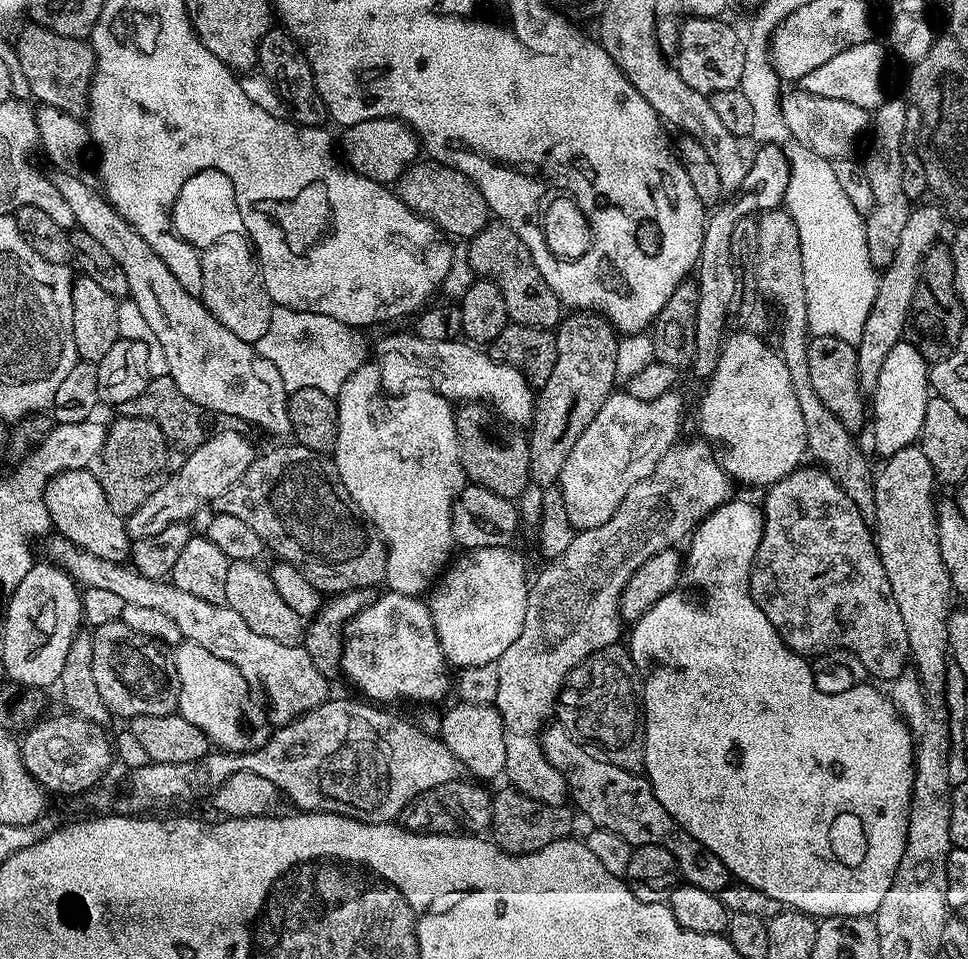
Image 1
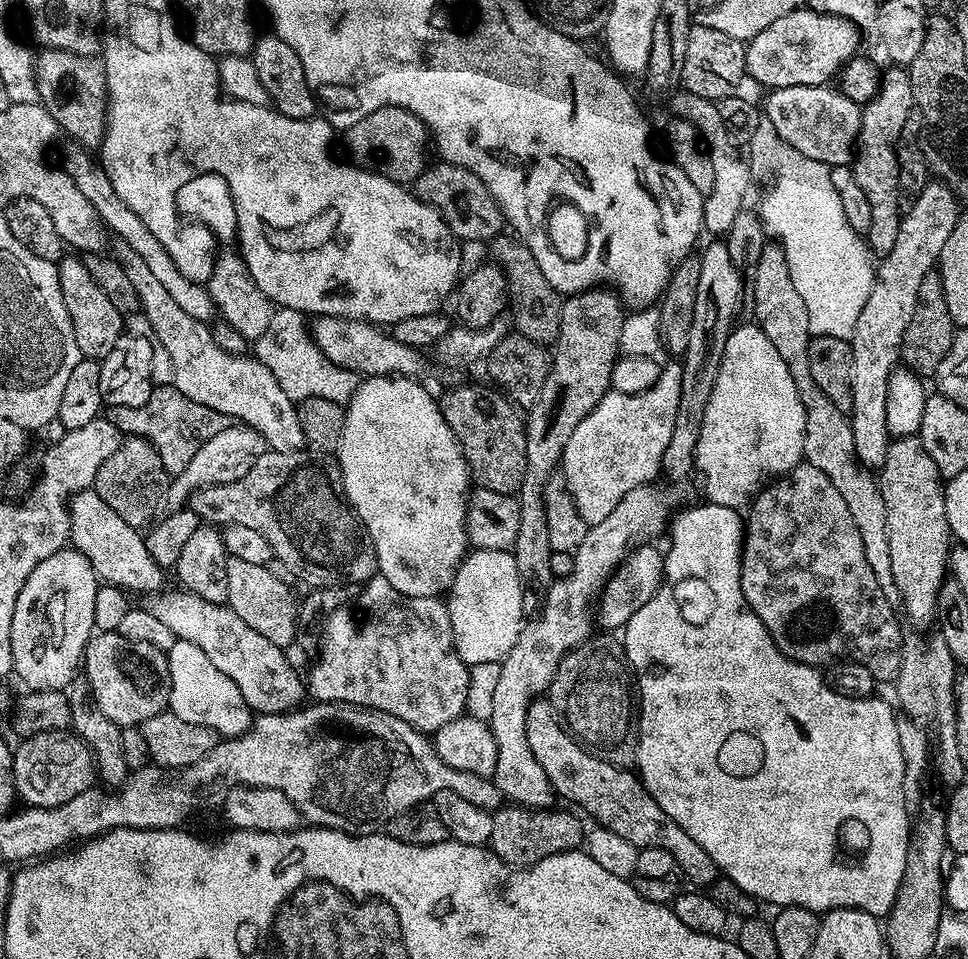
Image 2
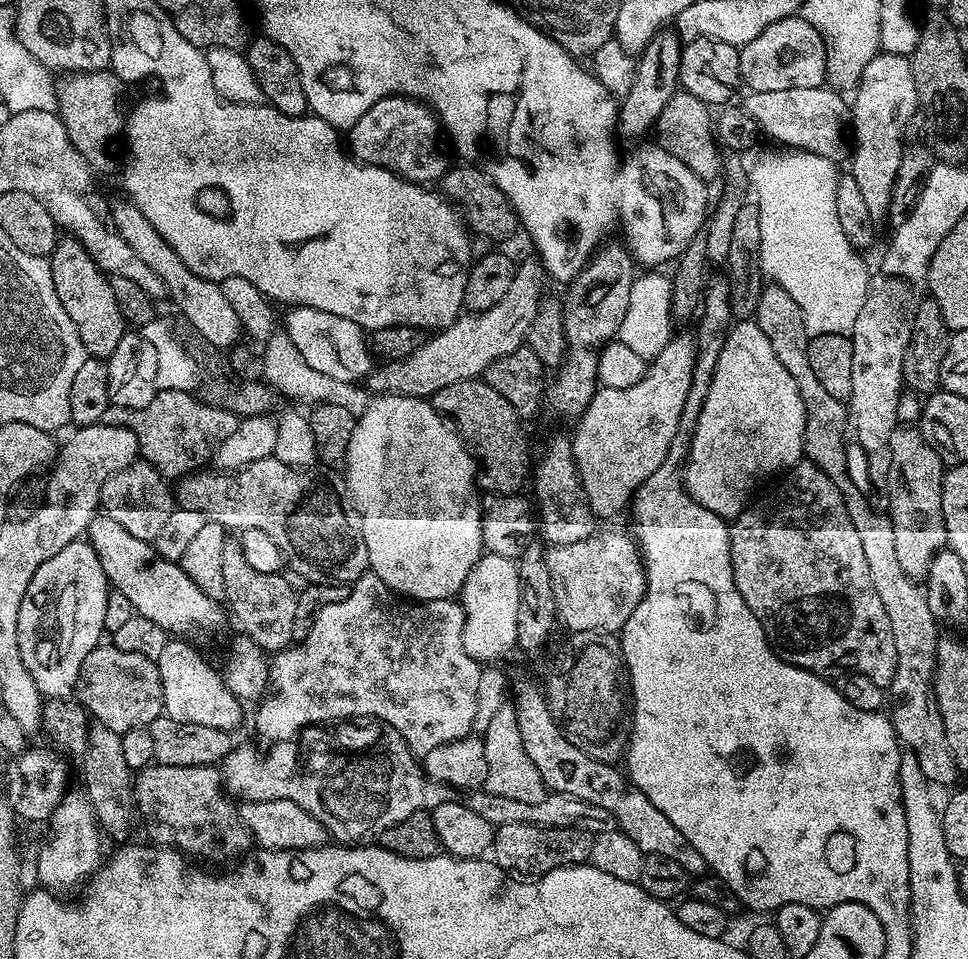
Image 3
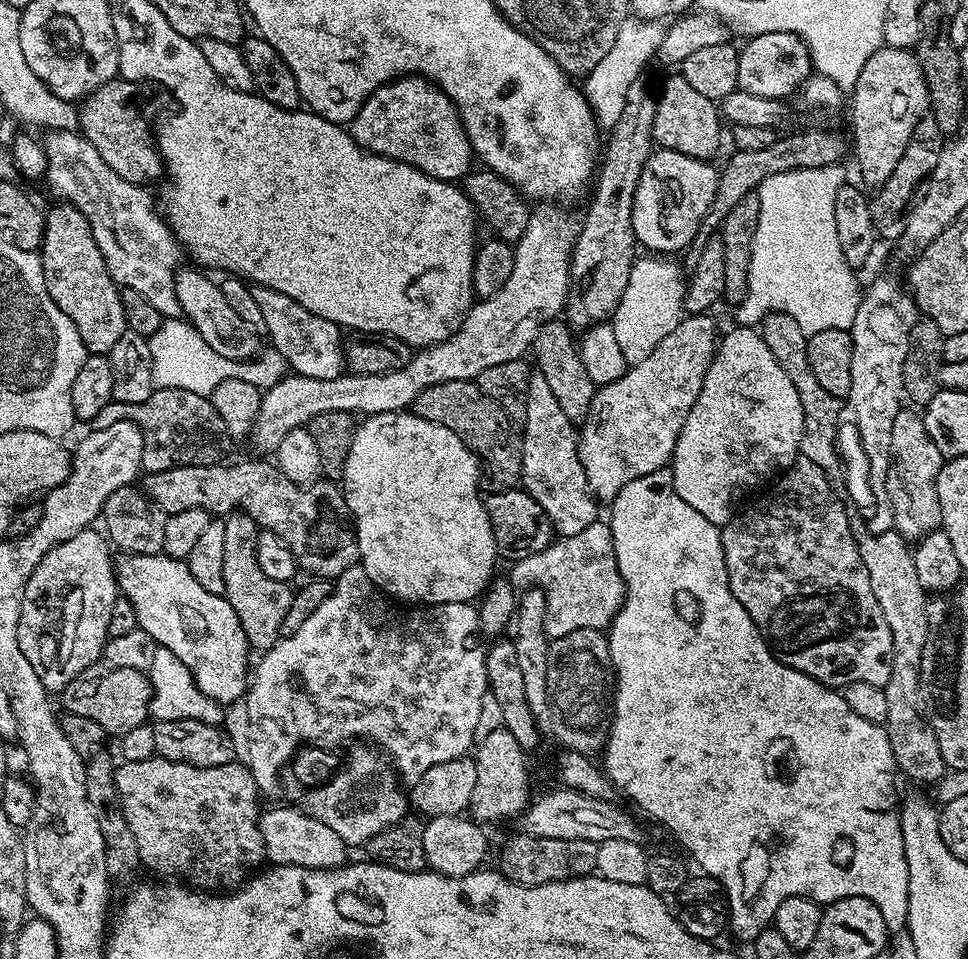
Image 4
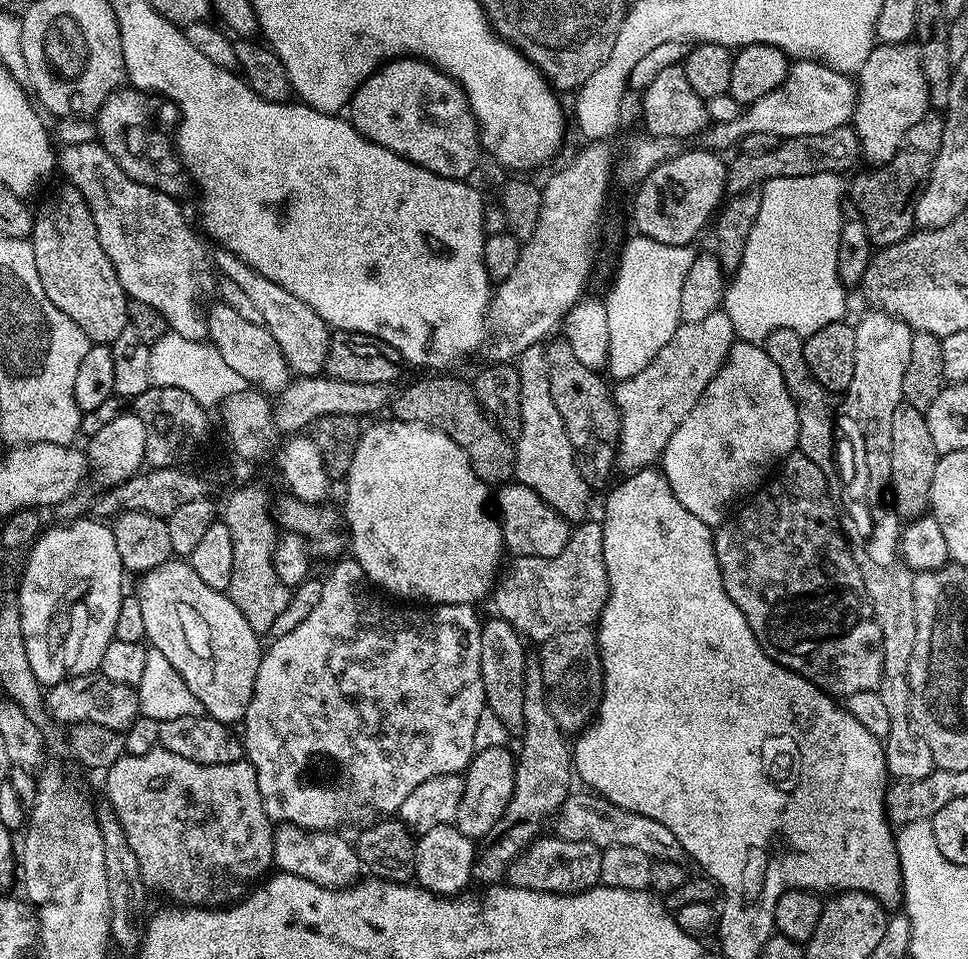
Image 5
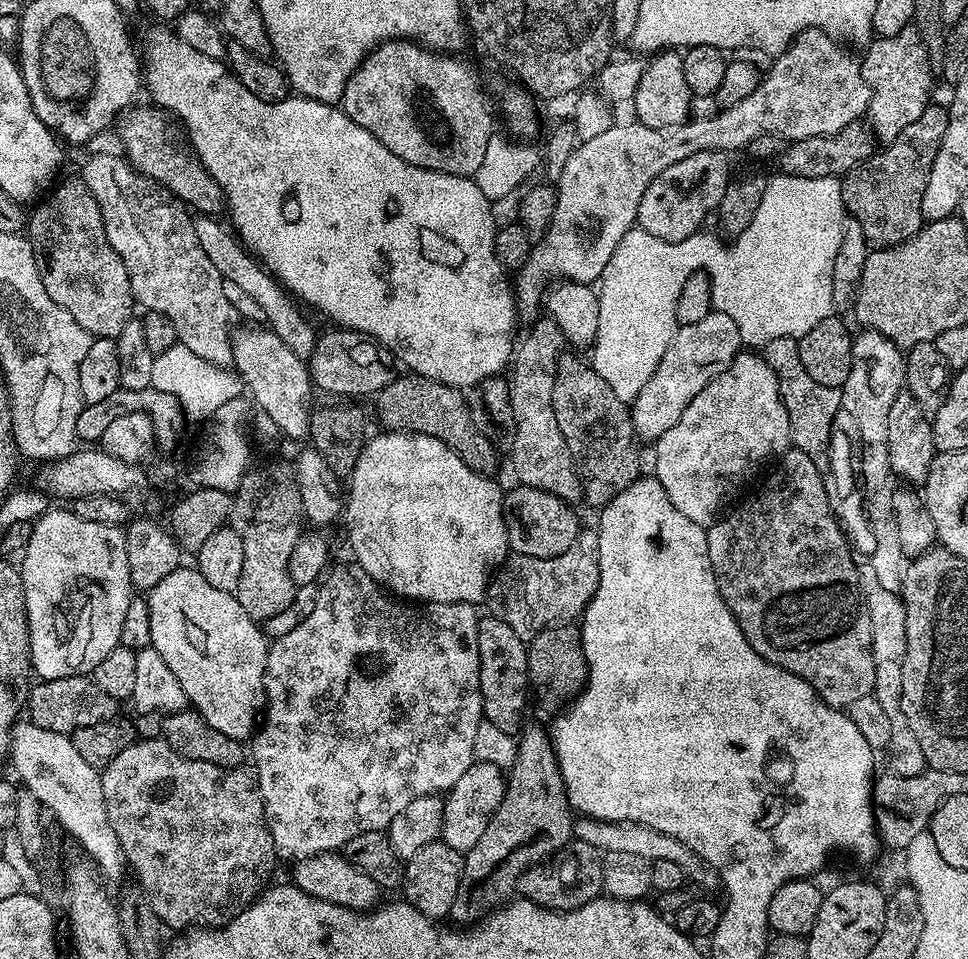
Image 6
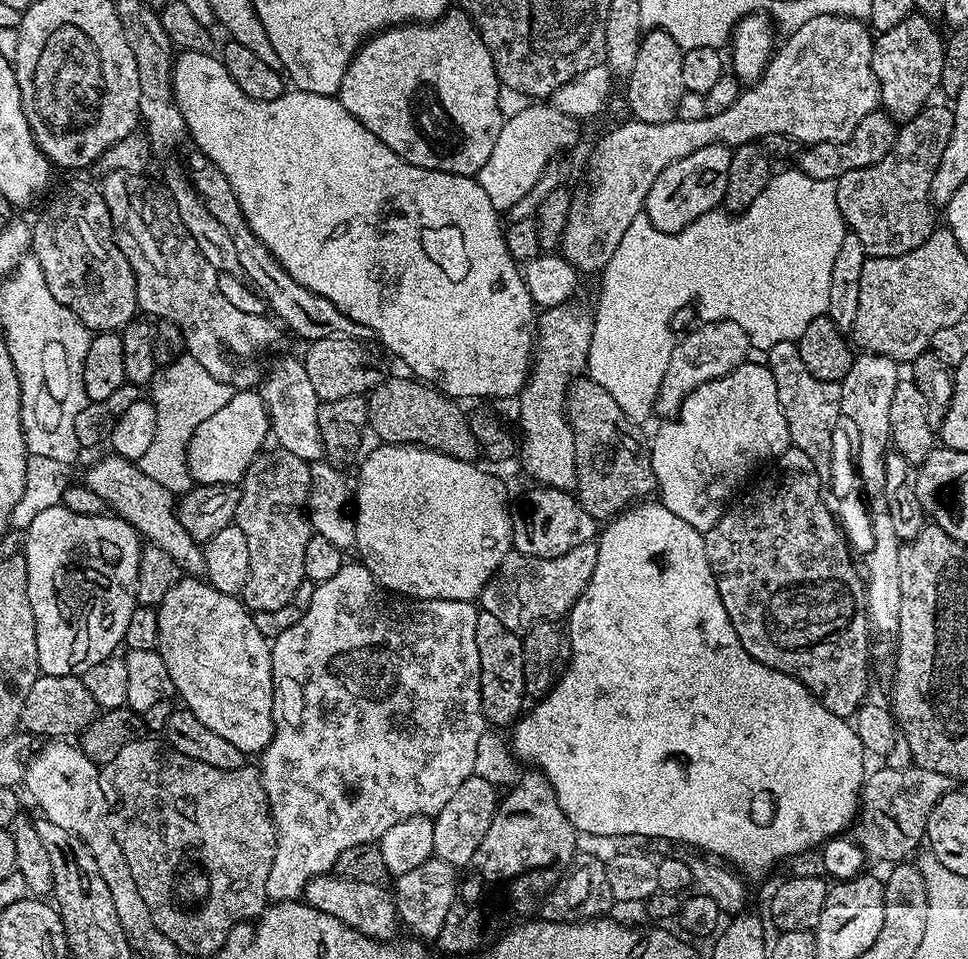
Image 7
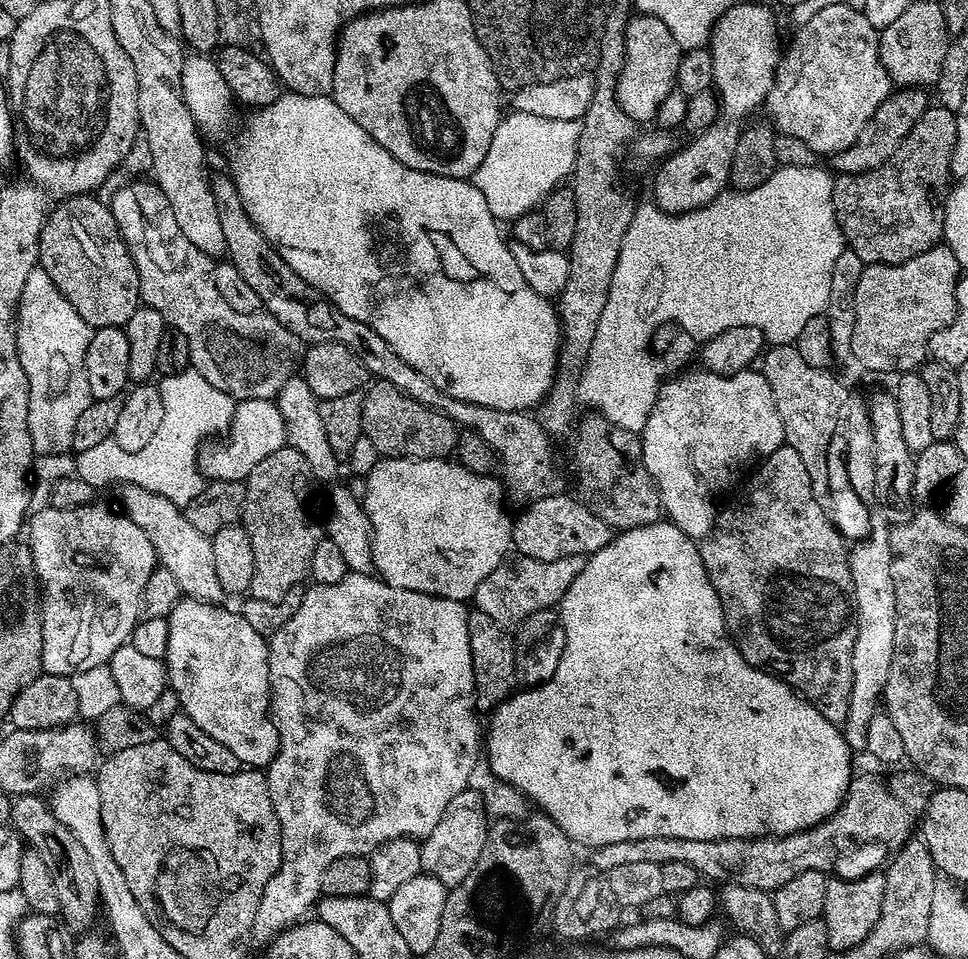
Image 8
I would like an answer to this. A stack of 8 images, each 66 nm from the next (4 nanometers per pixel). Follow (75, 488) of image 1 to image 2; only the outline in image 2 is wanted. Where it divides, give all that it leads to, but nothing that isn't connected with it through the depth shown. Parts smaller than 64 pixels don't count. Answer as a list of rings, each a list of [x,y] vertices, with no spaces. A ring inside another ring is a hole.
[[[85,490],[71,497],[68,504],[68,517],[72,534],[71,547],[80,552],[96,571],[97,577],[105,584],[114,584],[119,588],[135,594],[151,594],[159,592],[165,587],[165,569],[150,558],[150,550],[145,537],[137,529],[131,528],[94,490]]]

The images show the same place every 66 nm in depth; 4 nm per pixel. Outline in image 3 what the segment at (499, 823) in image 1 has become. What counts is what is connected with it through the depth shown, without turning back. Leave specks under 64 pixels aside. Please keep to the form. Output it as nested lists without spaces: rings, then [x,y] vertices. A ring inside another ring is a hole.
[[[526,822],[499,825],[492,834],[491,859],[498,867],[520,878],[539,878],[567,864],[583,864],[592,855],[593,833],[580,828],[547,828]]]

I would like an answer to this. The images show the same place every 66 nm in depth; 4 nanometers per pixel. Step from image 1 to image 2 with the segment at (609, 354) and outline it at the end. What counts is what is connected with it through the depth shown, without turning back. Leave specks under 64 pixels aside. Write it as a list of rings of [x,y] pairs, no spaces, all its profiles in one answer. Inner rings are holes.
[[[607,287],[588,288],[585,292],[569,295],[562,303],[550,374],[546,374],[538,398],[526,412],[526,474],[518,493],[518,538],[510,551],[517,563],[524,590],[524,615],[528,618],[539,613],[542,597],[554,579],[544,491],[561,467],[570,434],[574,434],[578,422],[582,422],[582,418],[586,418],[586,414],[590,414],[611,389],[612,371],[621,355],[620,339],[625,315],[626,308],[619,295]]]

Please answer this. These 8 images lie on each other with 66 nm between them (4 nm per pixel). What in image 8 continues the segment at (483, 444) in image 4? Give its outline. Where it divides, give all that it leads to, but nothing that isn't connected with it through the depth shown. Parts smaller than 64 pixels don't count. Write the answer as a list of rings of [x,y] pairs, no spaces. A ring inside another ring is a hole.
[[[376,380],[367,385],[362,402],[362,436],[381,457],[411,456],[418,460],[448,458],[456,451],[458,426],[443,410],[427,408],[398,391],[390,382]]]

